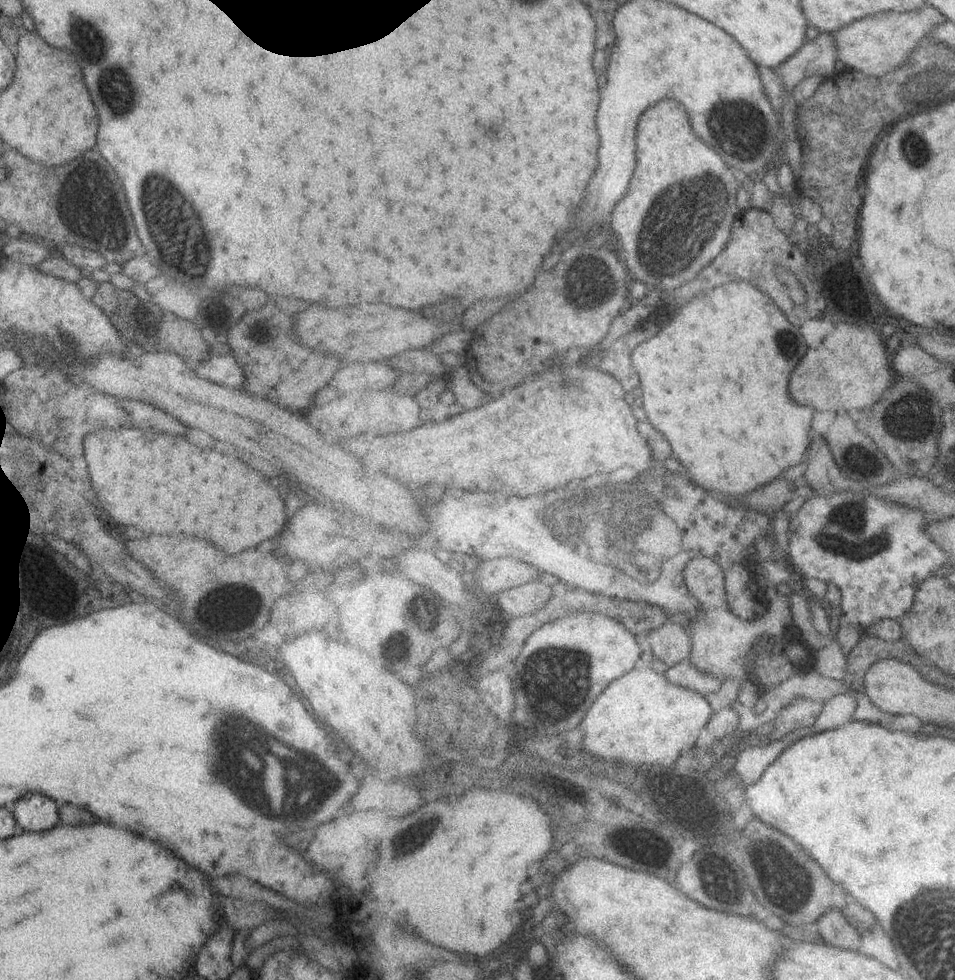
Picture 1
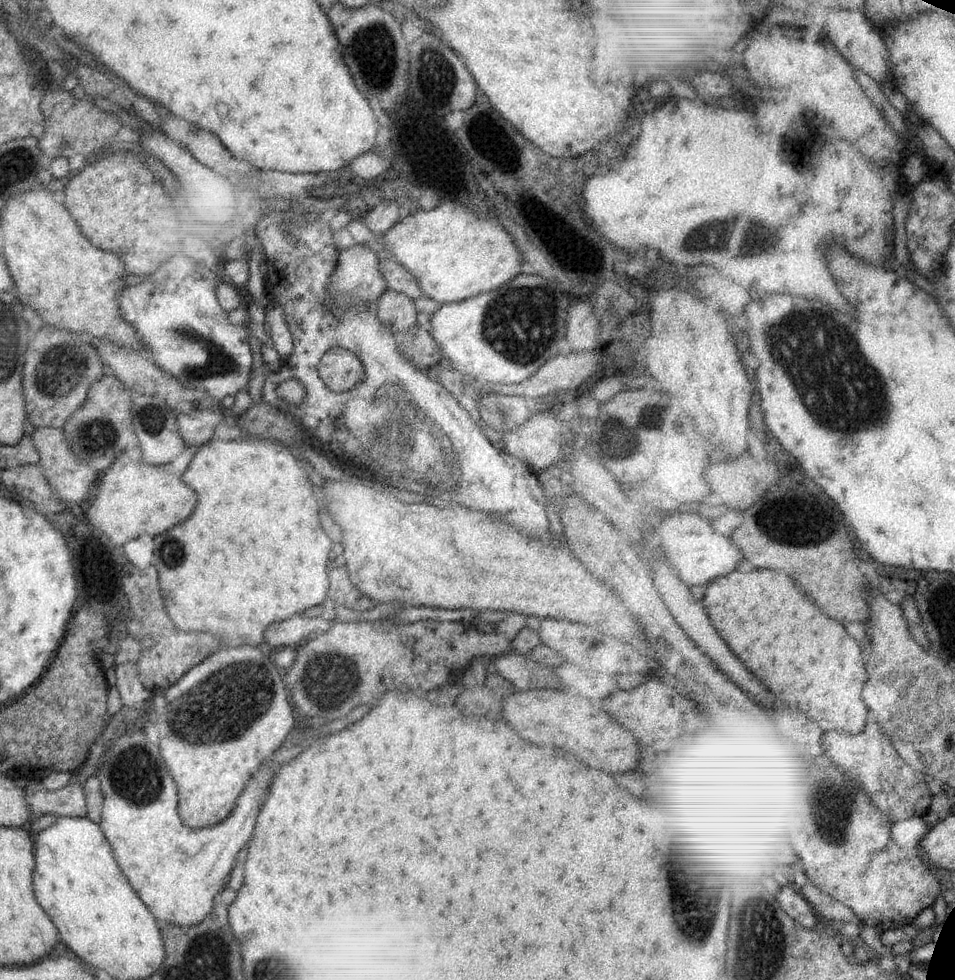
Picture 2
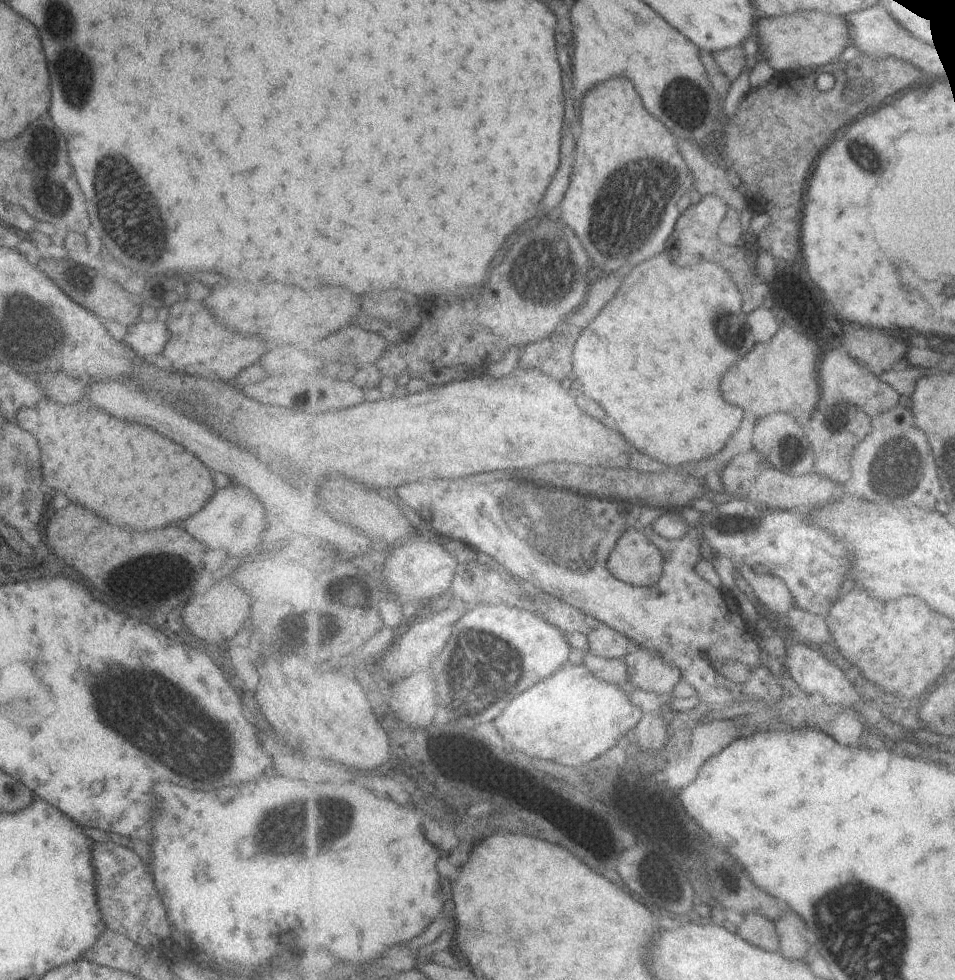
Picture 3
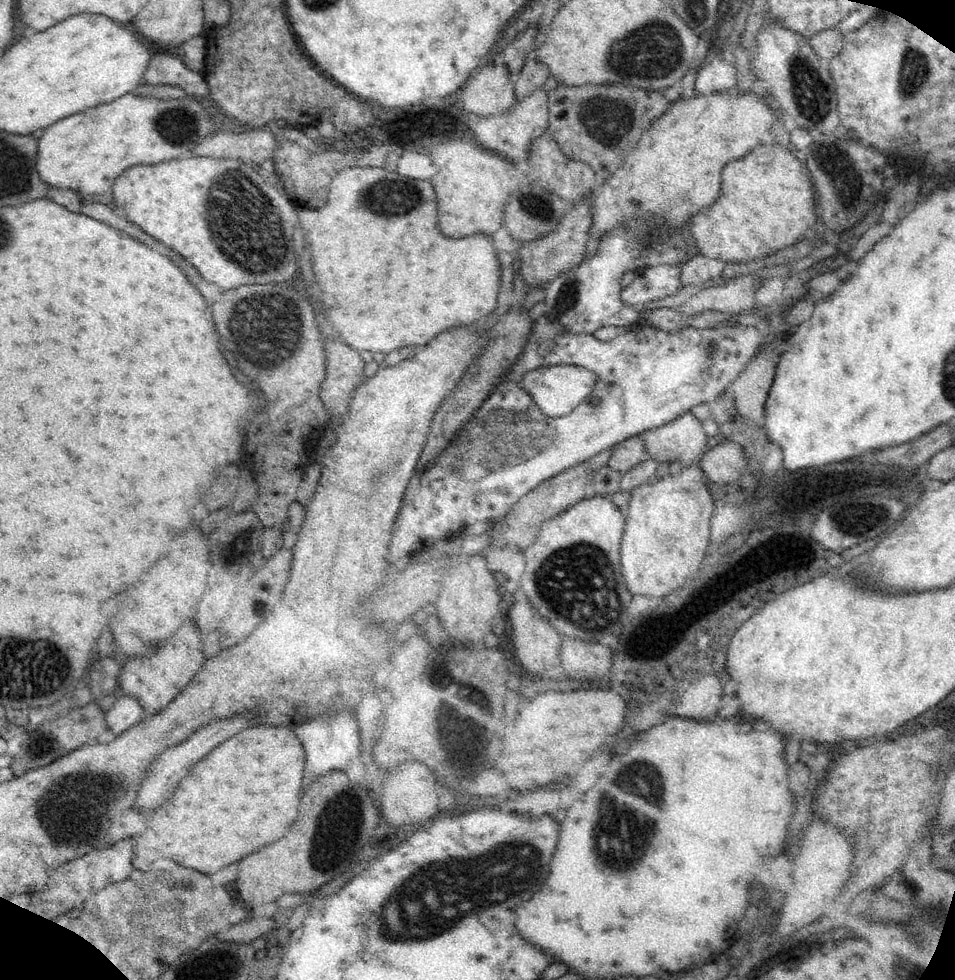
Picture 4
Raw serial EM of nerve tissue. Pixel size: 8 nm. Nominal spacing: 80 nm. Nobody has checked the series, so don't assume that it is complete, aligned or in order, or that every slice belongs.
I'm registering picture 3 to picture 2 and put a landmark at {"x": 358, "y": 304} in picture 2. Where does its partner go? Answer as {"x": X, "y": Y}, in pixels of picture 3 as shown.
{"x": 644, "y": 629}

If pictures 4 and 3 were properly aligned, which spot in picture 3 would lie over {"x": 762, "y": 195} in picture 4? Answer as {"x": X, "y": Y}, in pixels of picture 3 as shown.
{"x": 904, "y": 644}

